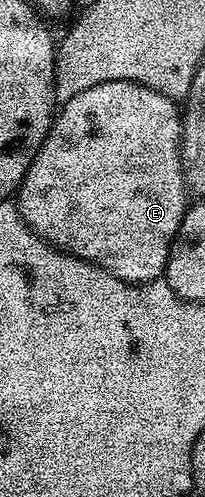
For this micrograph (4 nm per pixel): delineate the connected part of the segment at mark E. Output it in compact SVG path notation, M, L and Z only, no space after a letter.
M109 81L100 83L96 87L88 87L84 91L73 94L66 106L61 106L55 116L54 125L49 135L42 141L34 155L34 160L26 169L26 176L22 179L22 188L16 194L16 203L22 211L22 217L30 224L39 236L45 238L59 249L82 257L85 261L92 261L95 265L106 269L125 281L141 283L143 281L157 281L166 272L166 264L170 261L170 254L174 251L174 242L179 240L182 232L182 221L186 218L188 200L186 201L186 177L182 174L182 149L184 153L184 125L182 127L182 113L178 110L179 102L151 85L141 85L139 81Z

